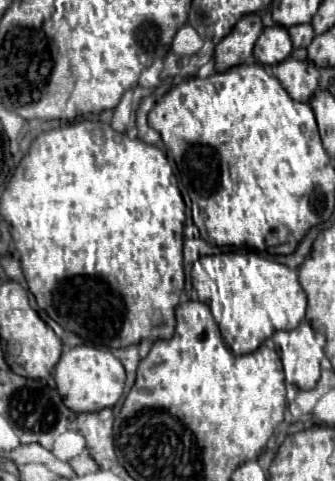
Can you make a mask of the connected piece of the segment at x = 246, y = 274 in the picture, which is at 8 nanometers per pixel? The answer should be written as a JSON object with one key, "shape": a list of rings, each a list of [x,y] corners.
{"shape":[[[241,250],[203,256],[193,264],[191,280],[199,300],[211,306],[221,336],[235,354],[255,352],[275,330],[293,330],[305,318],[307,298],[297,272],[259,252]]]}

